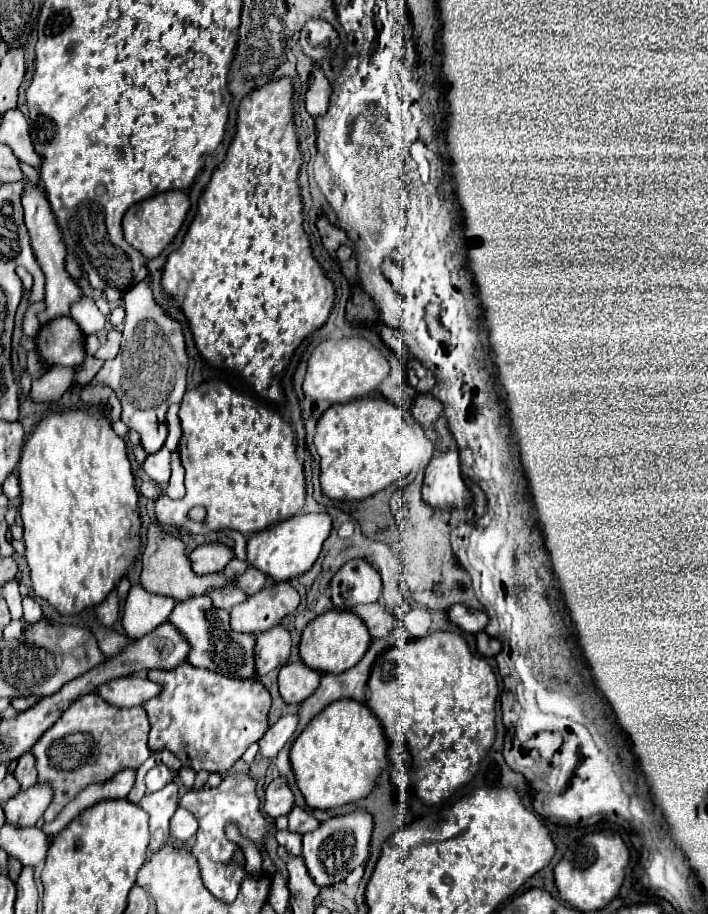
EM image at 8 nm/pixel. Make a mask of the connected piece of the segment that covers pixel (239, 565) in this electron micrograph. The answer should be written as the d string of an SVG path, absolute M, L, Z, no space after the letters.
M234 557L234 561L230 561L226 567L224 567L224 575L228 577L228 579L232 579L232 577L236 577L236 575L240 575L240 573L244 573L244 569L248 567L248 561L240 561L240 559L236 559Z

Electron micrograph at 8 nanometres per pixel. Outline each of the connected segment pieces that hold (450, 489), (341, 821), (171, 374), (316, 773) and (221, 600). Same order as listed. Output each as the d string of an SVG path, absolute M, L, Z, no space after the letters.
M450 447L448 451L434 451L434 457L426 467L422 495L426 503L434 505L434 509L448 507L452 511L470 505L472 497L460 475L460 459L456 447Z
M356 809L346 815L330 817L328 821L322 821L318 829L306 833L302 857L312 879L320 887L330 887L338 881L344 881L354 867L362 865L368 859L370 835L372 835L372 815L366 809Z
M148 277L124 295L124 309L126 319L120 351L112 361L104 363L90 385L106 385L118 395L122 403L122 423L140 433L146 453L156 453L168 435L166 411L172 403L180 403L186 393L188 355L184 335L180 323L170 319L154 301Z
M334 701L322 709L298 735L290 749L290 763L296 785L302 791L306 805L312 809L332 809L358 799L364 799L376 785L376 777L388 765L388 739L378 717L360 701Z
M228 587L228 589L220 589L220 591L212 591L210 597L212 597L212 603L218 609L226 609L228 611L236 603L242 603L246 599L246 593L242 589L238 589L238 587Z

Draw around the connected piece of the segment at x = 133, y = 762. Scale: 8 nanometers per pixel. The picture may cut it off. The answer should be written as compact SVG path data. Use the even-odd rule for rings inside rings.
M96 693L78 697L32 747L38 783L48 783L54 791L54 799L44 811L44 821L52 821L86 785L102 783L122 769L138 769L150 757L148 731L148 715L140 705L130 709L114 707Z

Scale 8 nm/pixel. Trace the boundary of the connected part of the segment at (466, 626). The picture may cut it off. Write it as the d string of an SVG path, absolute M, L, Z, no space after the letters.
M452 605L446 613L448 613L448 621L456 623L460 629L468 633L480 633L488 625L488 617L484 611L470 609L466 605Z

